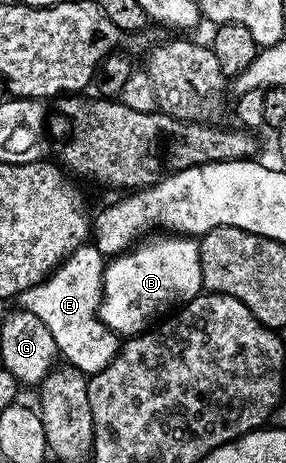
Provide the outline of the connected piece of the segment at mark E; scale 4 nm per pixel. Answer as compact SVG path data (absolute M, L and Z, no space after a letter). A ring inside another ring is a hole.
M85 242L39 284L18 296L19 302L24 303L23 311L33 312L42 320L42 326L54 334L57 353L85 374L102 370L120 351L117 333L111 332L98 315L105 267L105 257L100 255L95 243Z

